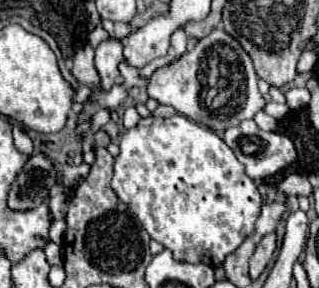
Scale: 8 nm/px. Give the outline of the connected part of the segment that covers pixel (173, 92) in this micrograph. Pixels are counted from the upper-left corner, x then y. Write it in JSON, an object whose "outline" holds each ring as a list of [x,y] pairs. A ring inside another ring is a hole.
{"outline":[[[215,29],[211,35],[207,35],[205,39],[201,39],[193,51],[181,55],[179,59],[171,61],[169,65],[157,69],[151,77],[149,77],[149,85],[147,85],[147,95],[155,101],[159,101],[161,105],[171,105],[177,109],[177,113],[193,119],[195,123],[213,129],[215,133],[223,133],[227,127],[241,123],[243,119],[253,119],[257,111],[263,109],[265,99],[261,97],[259,89],[257,89],[257,75],[251,63],[251,57],[243,51],[243,47],[231,37],[227,35],[223,29]],[[219,41],[229,41],[229,47],[239,55],[243,71],[245,71],[245,93],[207,93],[201,83],[199,83],[199,69],[201,69],[201,59],[205,57],[207,49],[215,47]]]}

